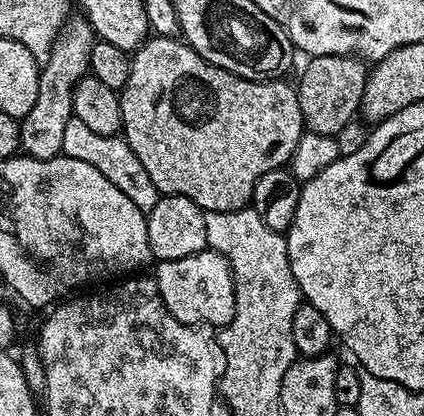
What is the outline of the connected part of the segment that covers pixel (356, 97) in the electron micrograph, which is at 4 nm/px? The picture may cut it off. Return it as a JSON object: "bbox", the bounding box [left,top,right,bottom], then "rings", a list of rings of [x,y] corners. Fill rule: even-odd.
{"bbox":[295,54,369,136],"rings":[[[328,54],[318,58],[310,57],[301,74],[301,79],[295,82],[295,89],[299,96],[299,108],[303,112],[305,130],[314,134],[328,134],[336,136],[348,122],[354,121],[355,115],[360,111],[363,98],[363,88],[369,79],[369,70],[362,59],[354,58],[348,54]]]}

